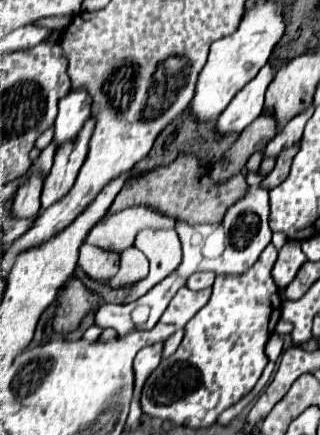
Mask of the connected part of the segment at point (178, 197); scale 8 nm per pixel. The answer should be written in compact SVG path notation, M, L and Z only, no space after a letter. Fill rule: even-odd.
M180 155L174 163L166 167L158 167L142 177L130 179L124 189L116 195L114 203L108 209L108 215L118 213L126 207L134 205L148 205L158 209L162 215L172 217L176 221L184 221L188 225L204 225L204 223L220 223L224 219L226 207L242 199L246 195L246 179L242 175L234 175L228 183L216 185L208 177L208 169L204 169L194 155ZM176 185L176 187L174 187Z

